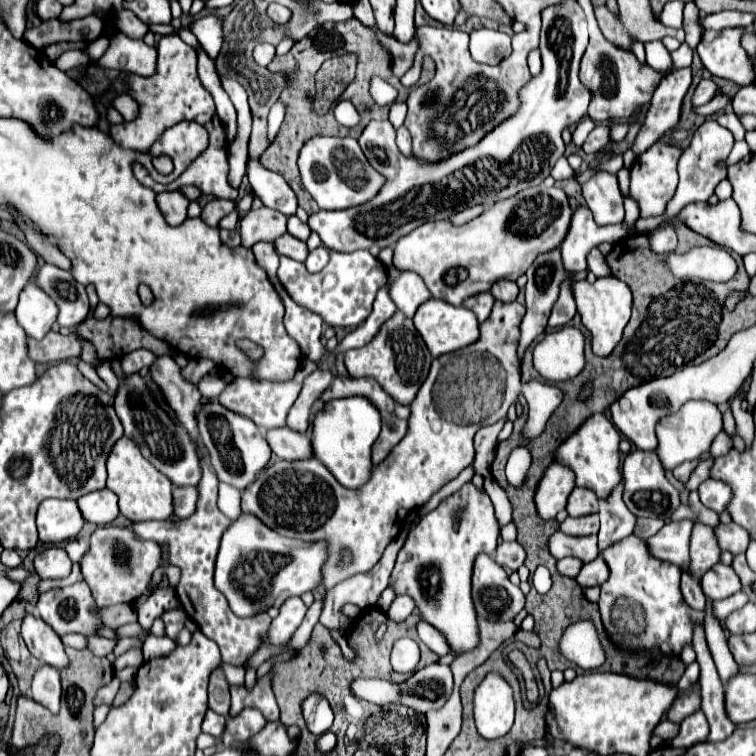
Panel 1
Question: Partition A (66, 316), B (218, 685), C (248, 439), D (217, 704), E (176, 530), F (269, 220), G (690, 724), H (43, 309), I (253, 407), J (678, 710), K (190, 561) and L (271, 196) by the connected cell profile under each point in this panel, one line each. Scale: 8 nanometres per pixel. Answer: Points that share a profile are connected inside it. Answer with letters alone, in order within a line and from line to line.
A
B D
C
E K
F
G
H
I
J
L

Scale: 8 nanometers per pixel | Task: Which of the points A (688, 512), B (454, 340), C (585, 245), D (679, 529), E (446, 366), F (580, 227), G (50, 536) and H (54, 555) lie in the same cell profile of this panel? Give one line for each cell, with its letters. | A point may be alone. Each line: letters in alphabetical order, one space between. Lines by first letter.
A
B
C F
D
E
G
H

